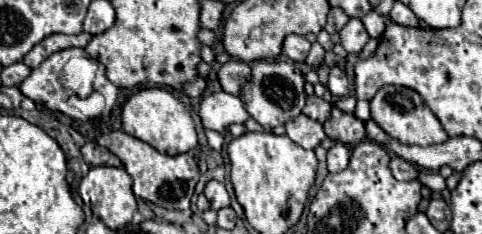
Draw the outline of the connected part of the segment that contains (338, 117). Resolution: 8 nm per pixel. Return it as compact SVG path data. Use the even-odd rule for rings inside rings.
M339 108L331 110L331 118L323 124L323 128L331 140L337 140L343 144L357 144L367 138L365 124L355 114L341 112Z

